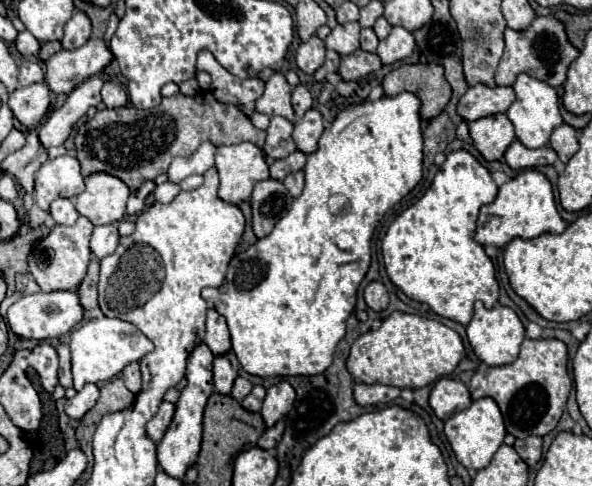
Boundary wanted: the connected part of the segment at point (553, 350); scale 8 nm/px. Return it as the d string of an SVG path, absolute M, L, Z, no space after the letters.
M523 340L521 352L513 364L495 368L481 364L469 382L471 400L493 398L503 414L507 432L515 438L549 434L565 410L571 388L567 346L561 340Z

